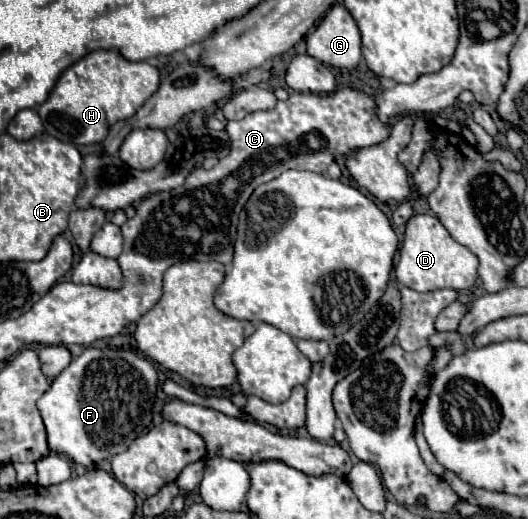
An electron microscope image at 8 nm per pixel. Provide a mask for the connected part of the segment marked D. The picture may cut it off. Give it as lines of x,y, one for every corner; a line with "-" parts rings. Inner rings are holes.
415,214
407,222
403,246
399,250
399,264
395,266
395,276
399,284
417,292
431,292
439,288
465,290
471,288
477,280
477,256
455,242
445,226
439,222
439,218

